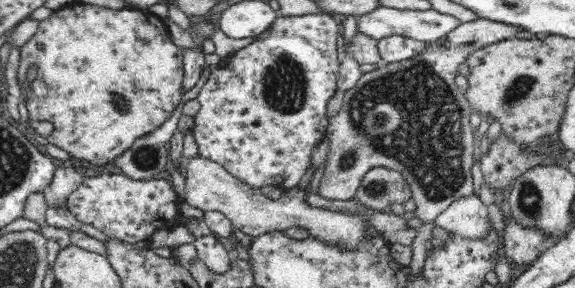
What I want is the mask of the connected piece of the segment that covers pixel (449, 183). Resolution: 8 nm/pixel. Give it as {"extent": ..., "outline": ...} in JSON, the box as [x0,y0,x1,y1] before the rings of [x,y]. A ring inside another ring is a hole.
{"extent":[319,17,539,271],"outline":[[[477,17],[472,21],[460,22],[443,38],[443,41],[427,46],[415,57],[389,64],[382,63],[373,71],[365,73],[355,87],[345,93],[337,115],[330,118],[326,136],[330,147],[324,175],[319,185],[319,194],[329,200],[352,200],[370,169],[389,168],[401,173],[411,186],[412,201],[417,205],[415,215],[423,221],[423,226],[418,229],[417,237],[412,243],[414,254],[410,271],[423,268],[428,256],[425,243],[431,239],[433,219],[443,213],[453,201],[469,197],[473,192],[471,165],[475,151],[473,148],[475,129],[470,125],[471,104],[463,89],[456,83],[456,76],[460,75],[460,66],[467,64],[471,53],[498,41],[535,37],[539,36],[521,27]]]}

